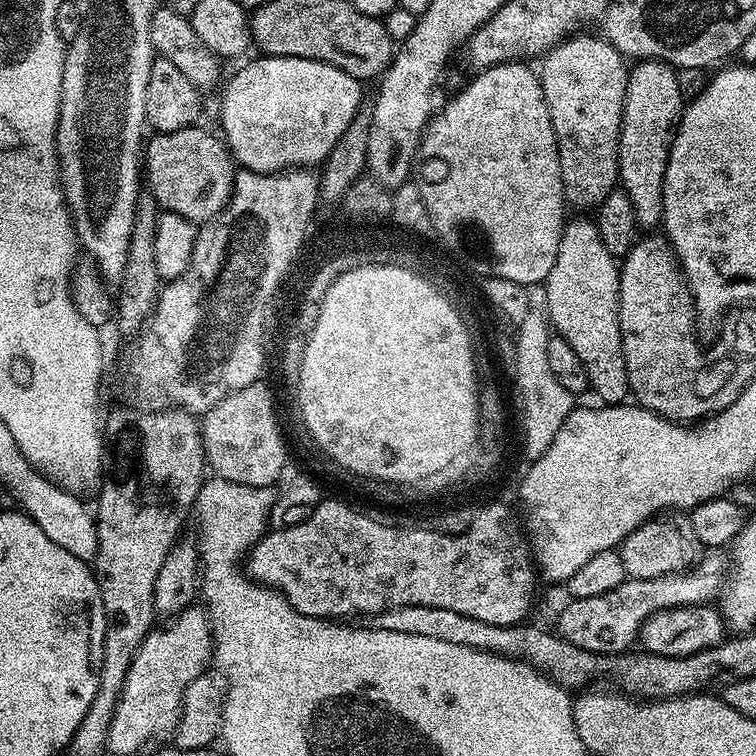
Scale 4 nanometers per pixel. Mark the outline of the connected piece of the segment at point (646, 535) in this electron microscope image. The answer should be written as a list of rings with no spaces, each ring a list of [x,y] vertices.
[[[665,510],[638,526],[618,546],[626,577],[662,578],[668,572],[687,572],[700,561],[702,545],[694,534],[691,515],[680,510]]]

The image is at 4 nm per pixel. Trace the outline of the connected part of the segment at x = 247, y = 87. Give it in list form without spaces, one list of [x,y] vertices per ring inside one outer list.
[[[261,55],[259,59],[260,60],[250,61],[245,68],[238,69],[237,72],[229,78],[228,85],[226,85],[227,80],[223,85],[223,88],[225,88],[224,97],[220,100],[220,124],[224,127],[222,136],[226,141],[226,147],[229,153],[234,157],[235,163],[239,165],[241,169],[249,172],[287,172],[298,168],[311,169],[313,166],[323,165],[330,154],[330,150],[334,150],[338,138],[342,138],[342,134],[346,131],[346,126],[350,126],[354,114],[362,106],[362,100],[360,100],[360,88],[362,88],[361,81],[355,80],[350,74],[346,74],[342,70],[338,70],[326,62],[318,62],[317,60],[266,55]]]

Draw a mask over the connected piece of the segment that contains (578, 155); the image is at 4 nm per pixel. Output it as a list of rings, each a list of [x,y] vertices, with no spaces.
[[[600,34],[569,36],[542,63],[538,75],[556,135],[564,199],[571,207],[595,209],[620,178],[620,127],[629,65]]]

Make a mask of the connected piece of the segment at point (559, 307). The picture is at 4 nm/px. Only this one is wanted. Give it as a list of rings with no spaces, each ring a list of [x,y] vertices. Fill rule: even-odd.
[[[569,219],[564,225],[564,233],[560,239],[560,249],[558,250],[558,258],[554,262],[554,270],[550,270],[548,279],[543,285],[544,300],[548,303],[546,307],[546,315],[550,321],[551,327],[554,329],[555,335],[561,336],[566,342],[570,342],[570,346],[574,350],[574,354],[578,354],[578,358],[582,358],[582,366],[586,366],[586,374],[588,375],[588,387],[594,393],[596,391],[597,401],[609,404],[623,404],[629,399],[630,389],[628,387],[628,375],[626,374],[626,358],[622,350],[622,330],[620,329],[620,319],[618,318],[618,310],[620,309],[620,264],[617,257],[610,254],[610,250],[606,250],[606,246],[602,244],[602,234],[598,232],[598,226],[595,219],[588,220],[572,220]]]

